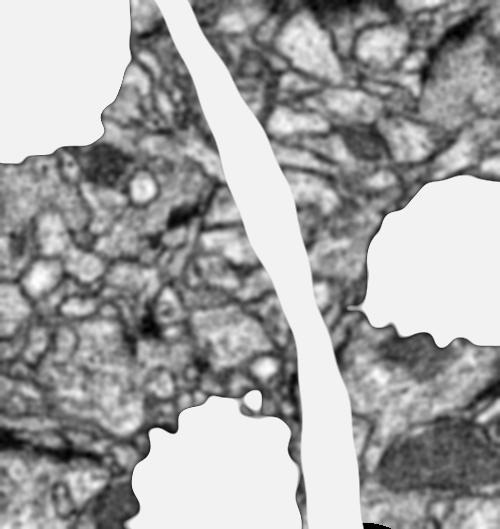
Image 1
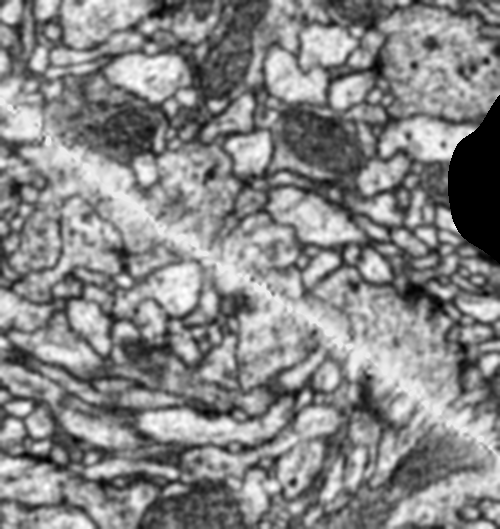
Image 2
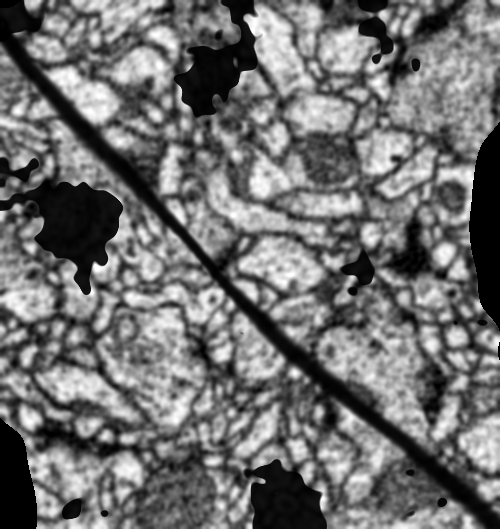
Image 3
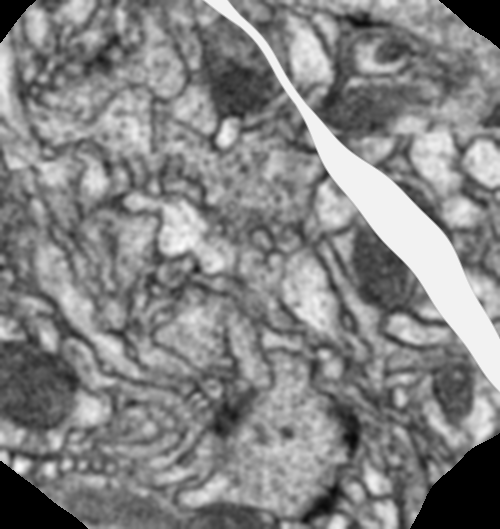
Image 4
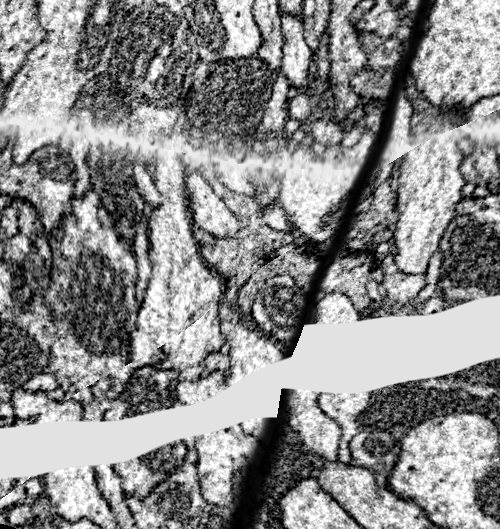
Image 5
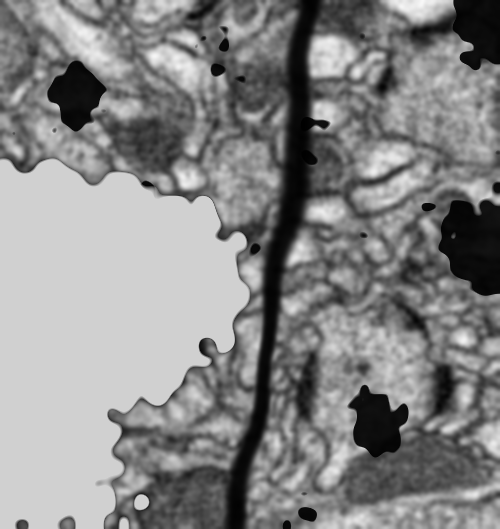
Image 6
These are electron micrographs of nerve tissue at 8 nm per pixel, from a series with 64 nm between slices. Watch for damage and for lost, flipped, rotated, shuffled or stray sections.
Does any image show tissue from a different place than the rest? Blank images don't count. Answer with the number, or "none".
5

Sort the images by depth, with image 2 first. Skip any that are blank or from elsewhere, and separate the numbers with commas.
2, 4, 6, 3, 1

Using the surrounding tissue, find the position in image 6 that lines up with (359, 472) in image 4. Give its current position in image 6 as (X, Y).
(443, 341)

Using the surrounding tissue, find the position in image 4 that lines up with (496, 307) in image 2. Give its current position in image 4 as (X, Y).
(386, 488)

